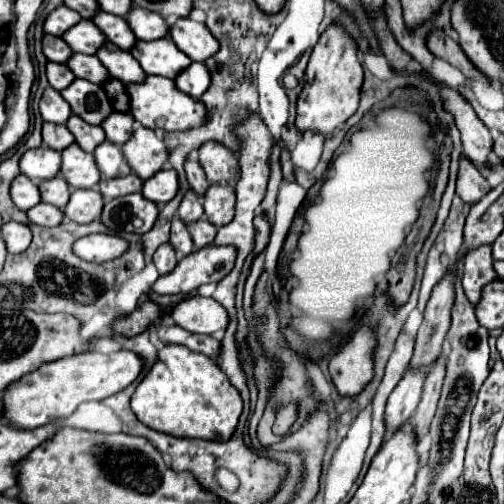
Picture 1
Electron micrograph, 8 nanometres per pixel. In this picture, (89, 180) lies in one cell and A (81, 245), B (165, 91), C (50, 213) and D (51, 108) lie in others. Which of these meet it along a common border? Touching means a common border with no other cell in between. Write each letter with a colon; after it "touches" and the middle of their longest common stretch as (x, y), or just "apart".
A: apart
B: apart
C: apart
D: apart

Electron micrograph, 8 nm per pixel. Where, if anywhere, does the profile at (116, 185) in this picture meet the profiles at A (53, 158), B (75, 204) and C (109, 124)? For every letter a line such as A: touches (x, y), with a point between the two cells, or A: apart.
A: apart
B: touches (99, 194)
C: apart

